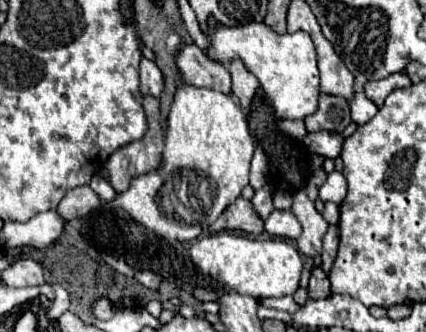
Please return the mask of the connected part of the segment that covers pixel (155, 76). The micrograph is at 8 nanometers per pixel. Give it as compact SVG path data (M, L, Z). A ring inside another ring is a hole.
M141 57L139 75L141 75L141 93L161 97L161 93L163 93L163 75L151 59Z

